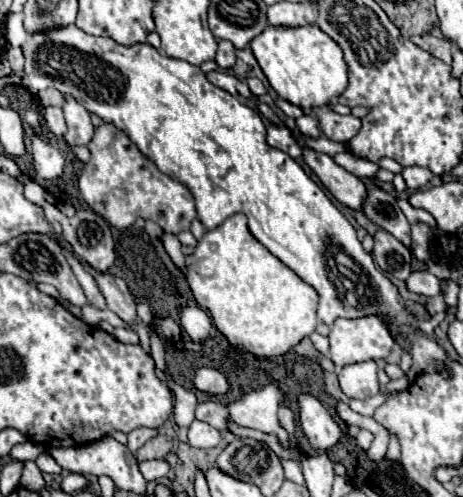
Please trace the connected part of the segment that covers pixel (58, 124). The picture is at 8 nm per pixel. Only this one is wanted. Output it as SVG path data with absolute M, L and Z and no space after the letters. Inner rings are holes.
M43 106L41 108L43 114L43 126L55 134L65 134L67 132L67 124L63 118L63 112L59 106Z

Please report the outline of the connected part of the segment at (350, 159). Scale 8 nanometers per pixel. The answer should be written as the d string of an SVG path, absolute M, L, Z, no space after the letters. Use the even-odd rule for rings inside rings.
M351 152L335 154L333 160L335 160L339 166L343 166L345 170L349 170L351 174L359 176L359 178L371 178L371 176L379 170L379 166L377 166L375 162L369 162L369 160L365 160L365 158L359 158L359 156L351 154Z

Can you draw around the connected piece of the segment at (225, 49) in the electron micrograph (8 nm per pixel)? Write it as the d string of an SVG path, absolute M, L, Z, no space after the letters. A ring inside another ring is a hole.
M219 40L219 50L215 56L215 62L223 70L229 70L235 66L235 46L229 40Z

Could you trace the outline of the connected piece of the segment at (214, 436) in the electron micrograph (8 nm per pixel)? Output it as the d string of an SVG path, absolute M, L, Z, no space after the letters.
M195 420L189 426L189 444L195 448L213 448L221 442L221 432L217 428L211 428L209 424L203 424Z

